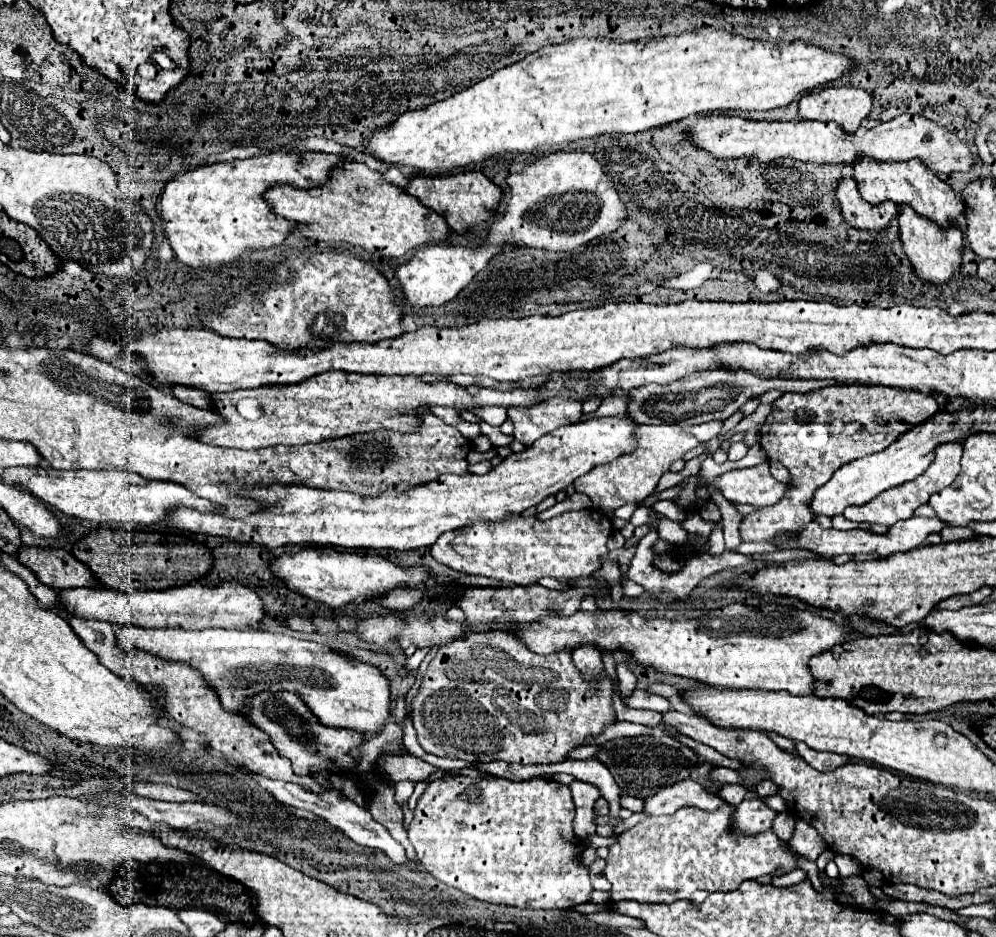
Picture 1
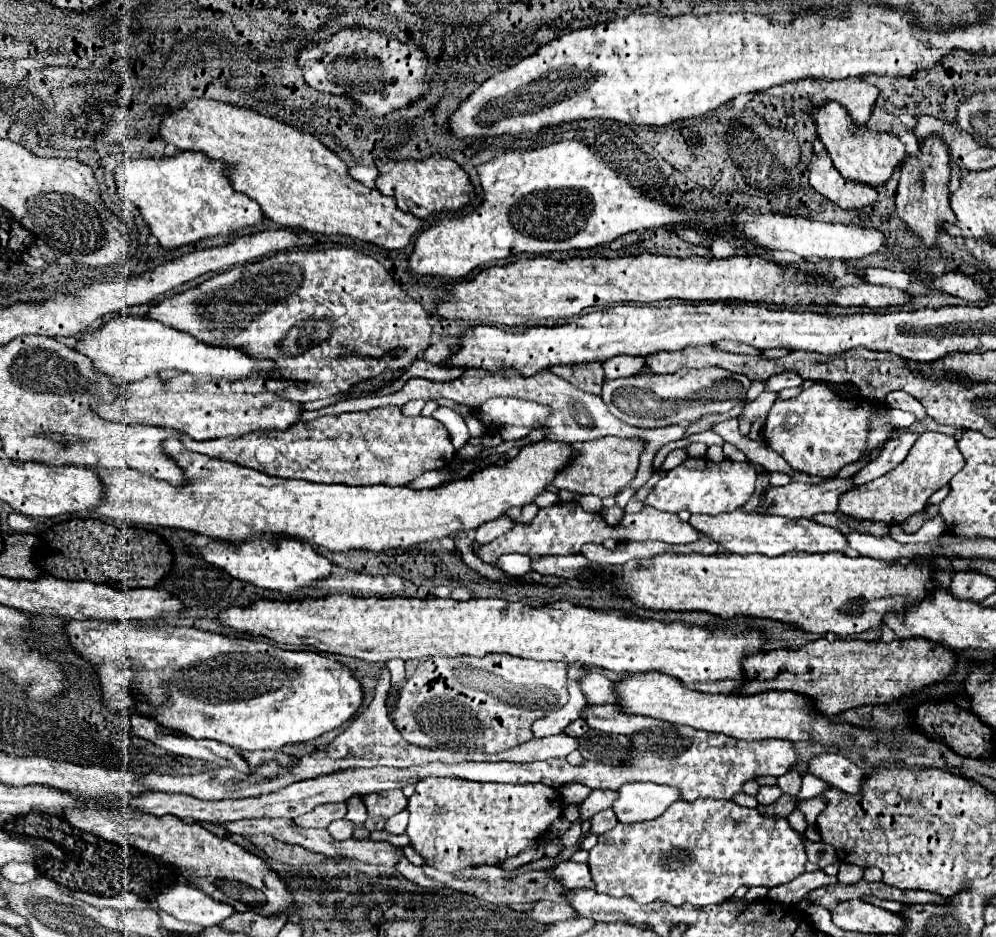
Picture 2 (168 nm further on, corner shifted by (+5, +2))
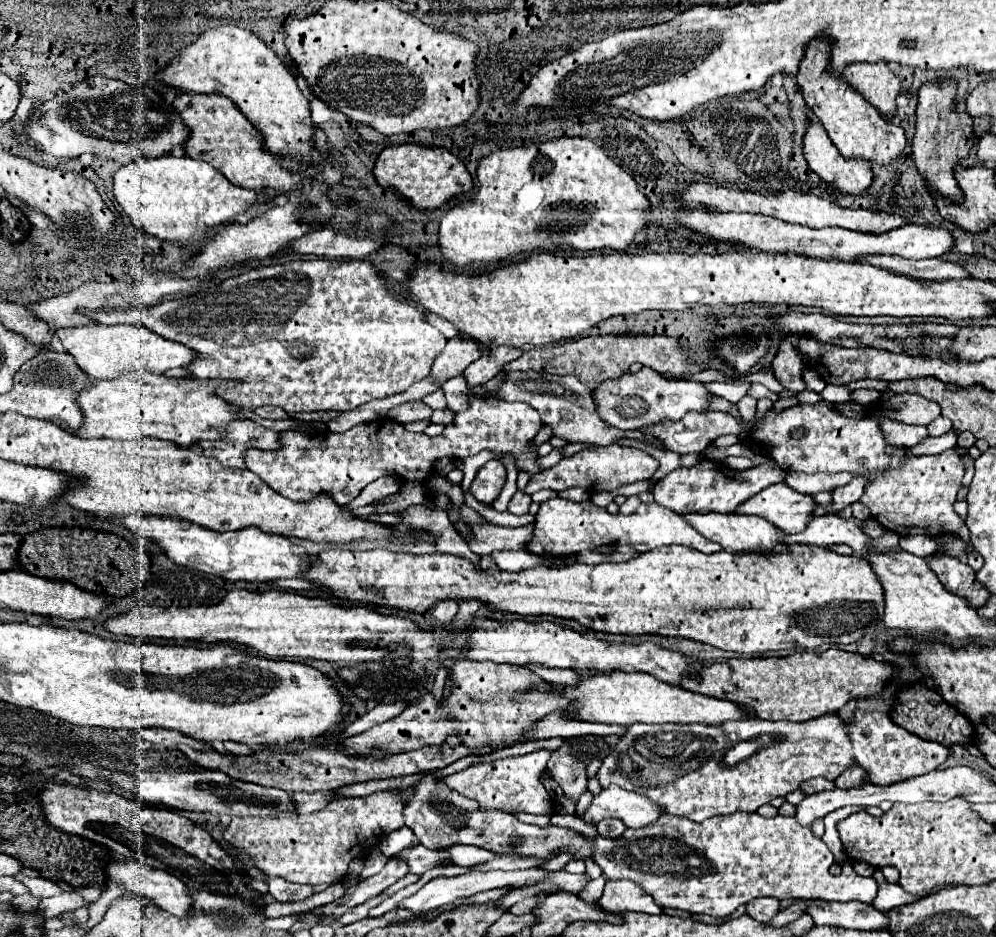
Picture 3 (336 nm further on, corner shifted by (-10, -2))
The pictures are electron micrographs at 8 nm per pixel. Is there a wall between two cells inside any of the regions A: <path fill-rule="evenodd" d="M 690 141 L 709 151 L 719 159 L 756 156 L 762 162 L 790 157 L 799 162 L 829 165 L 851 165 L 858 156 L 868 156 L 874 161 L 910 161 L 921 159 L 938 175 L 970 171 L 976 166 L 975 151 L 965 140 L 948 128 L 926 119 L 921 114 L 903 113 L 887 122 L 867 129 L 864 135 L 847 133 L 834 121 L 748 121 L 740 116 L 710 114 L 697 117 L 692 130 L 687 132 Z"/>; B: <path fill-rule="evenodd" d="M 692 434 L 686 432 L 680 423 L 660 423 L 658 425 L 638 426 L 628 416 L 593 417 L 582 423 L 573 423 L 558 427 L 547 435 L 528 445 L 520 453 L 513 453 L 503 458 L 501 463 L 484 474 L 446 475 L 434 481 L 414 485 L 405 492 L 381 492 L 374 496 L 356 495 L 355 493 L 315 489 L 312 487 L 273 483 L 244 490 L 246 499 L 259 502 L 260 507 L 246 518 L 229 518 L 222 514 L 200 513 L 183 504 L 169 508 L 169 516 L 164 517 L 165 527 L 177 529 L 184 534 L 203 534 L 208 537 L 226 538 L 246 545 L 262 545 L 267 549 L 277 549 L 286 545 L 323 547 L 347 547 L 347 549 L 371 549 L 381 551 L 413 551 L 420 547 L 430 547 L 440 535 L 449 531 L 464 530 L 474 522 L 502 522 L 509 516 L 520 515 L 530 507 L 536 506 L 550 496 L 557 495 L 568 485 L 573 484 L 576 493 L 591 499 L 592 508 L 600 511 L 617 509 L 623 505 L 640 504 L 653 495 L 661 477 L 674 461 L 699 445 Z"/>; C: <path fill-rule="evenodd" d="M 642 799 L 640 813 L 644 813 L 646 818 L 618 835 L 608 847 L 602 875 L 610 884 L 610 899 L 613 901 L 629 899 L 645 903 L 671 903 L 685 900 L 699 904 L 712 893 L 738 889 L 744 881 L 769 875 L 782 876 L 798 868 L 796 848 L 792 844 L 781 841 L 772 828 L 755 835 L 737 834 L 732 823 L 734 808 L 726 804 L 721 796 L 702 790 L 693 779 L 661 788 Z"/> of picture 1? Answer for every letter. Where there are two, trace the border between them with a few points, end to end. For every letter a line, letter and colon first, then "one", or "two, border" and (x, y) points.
A: one
B: two, border (637, 425), (633, 429), (636, 442), (629, 452), (597, 464), (573, 483)
C: two, border (725, 804), (721, 803), (712, 811), (688, 805), (681, 806), (671, 814), (646, 816)

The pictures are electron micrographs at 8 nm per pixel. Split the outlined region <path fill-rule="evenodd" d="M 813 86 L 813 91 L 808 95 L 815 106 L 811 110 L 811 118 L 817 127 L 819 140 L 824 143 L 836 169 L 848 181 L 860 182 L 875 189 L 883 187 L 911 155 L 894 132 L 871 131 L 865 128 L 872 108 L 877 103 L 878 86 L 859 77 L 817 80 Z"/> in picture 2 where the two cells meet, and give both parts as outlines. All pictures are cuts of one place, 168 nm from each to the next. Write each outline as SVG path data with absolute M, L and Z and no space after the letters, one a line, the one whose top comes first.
M859 77L844 80L817 80L808 95L815 108L836 102L844 107L855 127L865 128L879 96L878 86Z
M836 102L813 108L811 118L817 127L819 140L824 143L829 157L844 179L860 182L879 189L887 184L898 167L911 157L906 145L894 132L871 131L868 128L855 127L844 107Z

